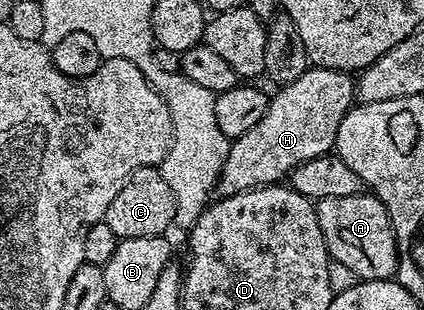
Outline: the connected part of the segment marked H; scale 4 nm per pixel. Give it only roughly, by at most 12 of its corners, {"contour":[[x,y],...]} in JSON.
{"contour":[[308,68],[232,141],[220,195],[282,183],[332,153],[356,101],[346,70]]}

